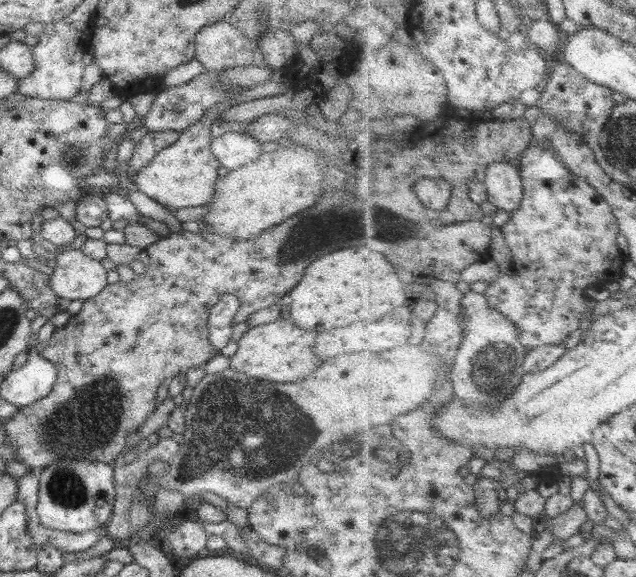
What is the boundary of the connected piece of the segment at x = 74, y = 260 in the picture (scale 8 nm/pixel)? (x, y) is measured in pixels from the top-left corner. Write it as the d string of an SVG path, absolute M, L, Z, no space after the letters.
M80 250L58 252L53 263L50 285L61 298L87 300L95 298L108 285L107 272L99 261L87 257Z

